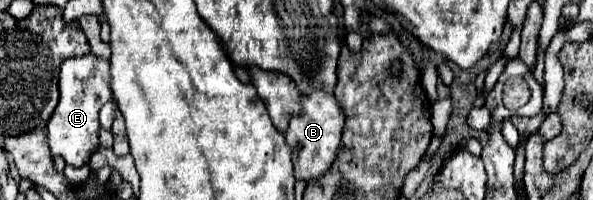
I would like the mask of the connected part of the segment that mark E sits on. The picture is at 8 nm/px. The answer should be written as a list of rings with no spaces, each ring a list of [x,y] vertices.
[[[90,56],[68,58],[60,66],[60,102],[46,124],[46,140],[52,158],[62,156],[70,166],[84,166],[90,156],[100,148],[100,108],[112,98],[110,82],[100,76],[102,60]]]

